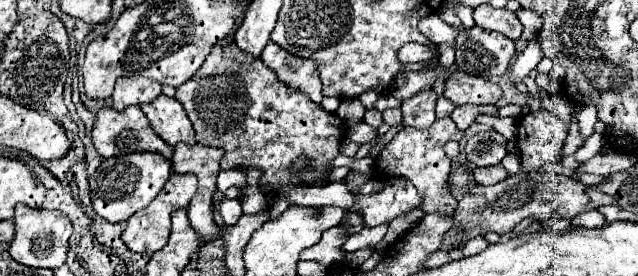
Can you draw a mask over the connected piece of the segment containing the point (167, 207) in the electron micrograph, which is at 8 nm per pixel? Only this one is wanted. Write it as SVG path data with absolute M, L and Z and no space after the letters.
M171 174L167 184L163 186L161 194L147 208L143 208L143 212L135 212L135 216L131 216L131 220L125 222L125 230L123 230L121 238L127 244L127 248L131 252L143 252L143 254L153 254L153 252L161 250L169 238L171 214L175 210L187 208L187 204L191 202L191 196L195 194L197 183L197 177L191 176L191 174Z

